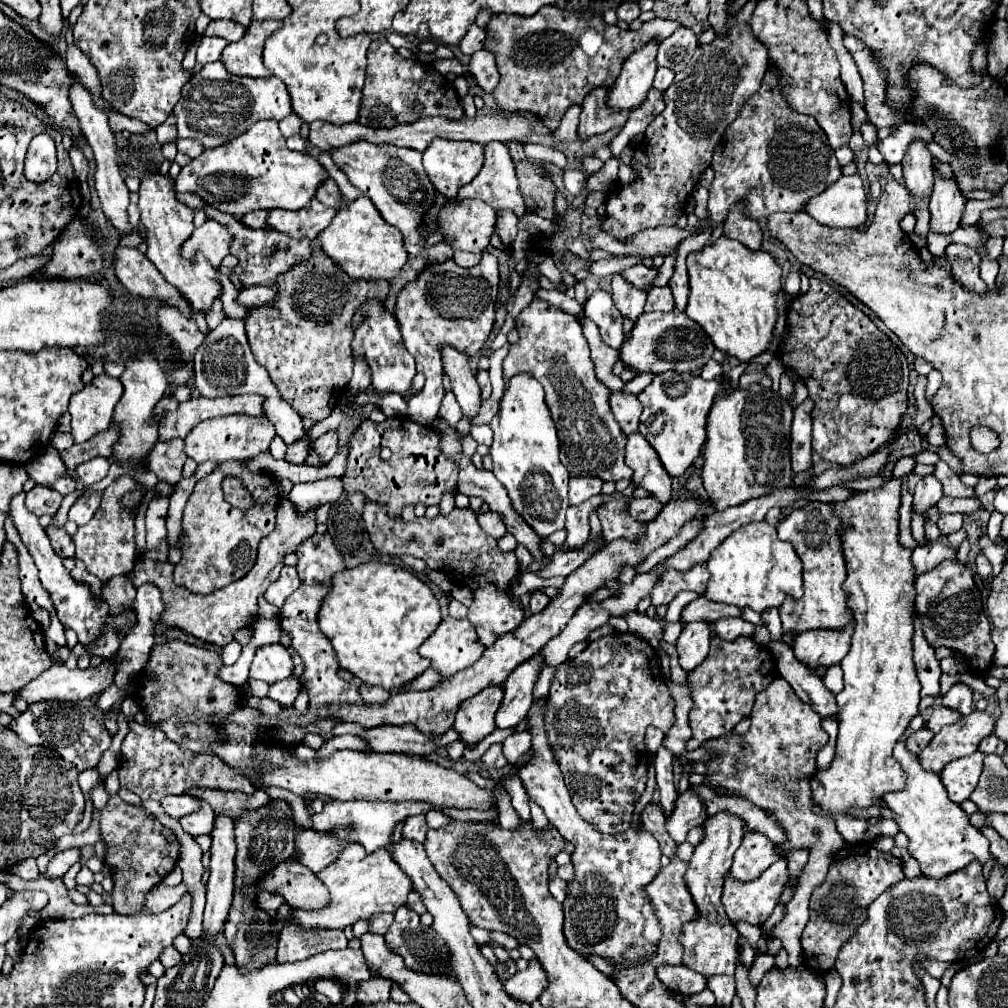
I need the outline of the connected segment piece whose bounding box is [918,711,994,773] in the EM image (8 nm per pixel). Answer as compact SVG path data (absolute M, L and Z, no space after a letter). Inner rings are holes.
M972 711L958 723L944 727L934 739L918 753L922 767L940 773L946 763L966 757L978 749L978 743L994 733L994 717L984 711Z

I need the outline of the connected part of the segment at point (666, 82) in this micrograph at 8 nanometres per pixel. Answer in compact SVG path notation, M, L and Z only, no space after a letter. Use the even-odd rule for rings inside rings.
M658 67L656 77L654 77L654 87L656 87L658 91L666 91L666 89L670 87L672 79L674 79L674 71L670 71L670 69L666 69L666 67Z

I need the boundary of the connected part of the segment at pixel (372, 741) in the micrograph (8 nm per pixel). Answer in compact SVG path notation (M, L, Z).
M382 725L370 729L362 739L368 741L370 749L380 753L404 753L404 755L430 755L440 747L450 745L458 739L454 729L444 731L442 735L426 735L416 731L414 725Z

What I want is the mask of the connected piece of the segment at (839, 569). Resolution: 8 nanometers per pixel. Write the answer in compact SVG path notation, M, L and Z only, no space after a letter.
M810 501L800 509L794 509L788 517L784 517L778 523L778 537L784 541L790 541L798 553L798 557L804 563L804 595L802 599L786 599L780 607L782 627L784 631L806 631L806 629L840 629L846 623L852 621L850 609L848 609L848 595L844 591L844 579L846 579L846 561L842 555L842 537L838 535L838 527L842 527L840 519L830 511L830 503L822 501Z

